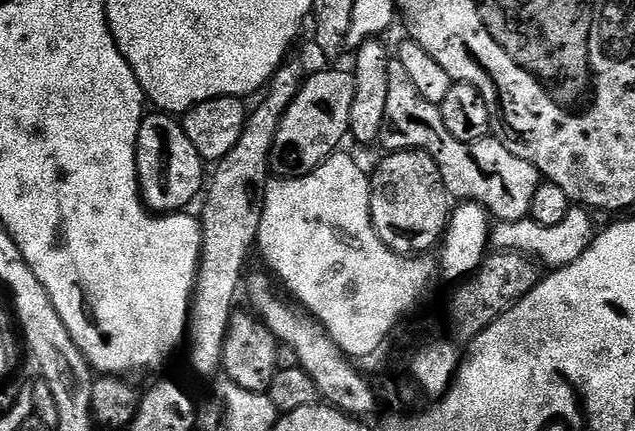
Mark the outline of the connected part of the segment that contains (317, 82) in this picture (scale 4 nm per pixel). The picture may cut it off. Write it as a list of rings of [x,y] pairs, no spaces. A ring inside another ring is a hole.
[[[322,70],[305,79],[288,112],[276,128],[270,153],[271,175],[279,178],[308,176],[317,166],[339,153],[342,141],[347,141],[352,116],[354,75],[346,70]]]

